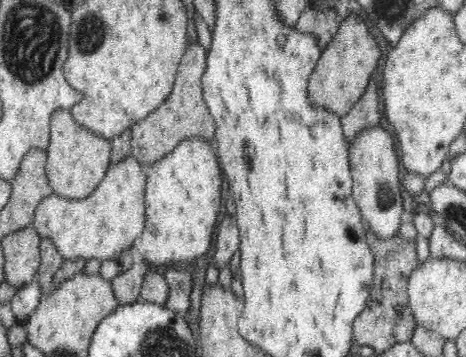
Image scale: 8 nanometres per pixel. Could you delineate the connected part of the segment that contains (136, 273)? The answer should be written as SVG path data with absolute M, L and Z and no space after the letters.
M137 256L131 269L112 279L113 292L119 306L139 301L142 283L148 268L149 263Z

